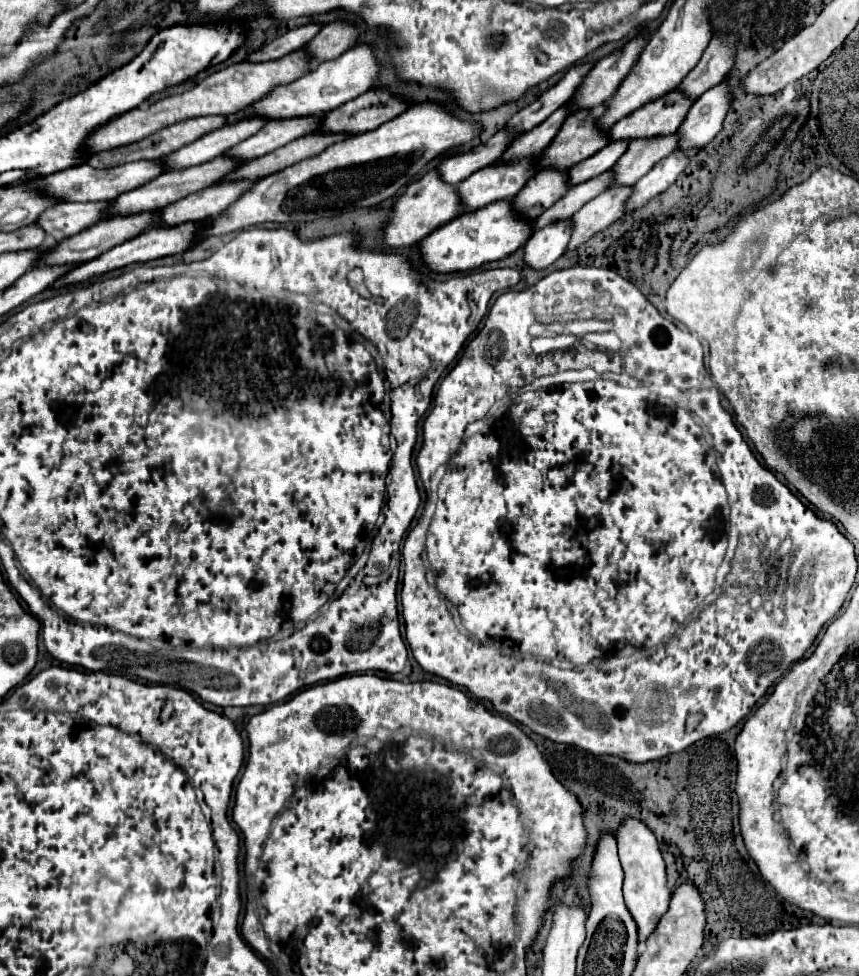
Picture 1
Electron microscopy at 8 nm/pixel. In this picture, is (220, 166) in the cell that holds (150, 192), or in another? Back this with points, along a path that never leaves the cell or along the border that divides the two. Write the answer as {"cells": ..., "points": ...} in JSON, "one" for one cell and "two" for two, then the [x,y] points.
{"cells":"one","points":[[180,187]]}

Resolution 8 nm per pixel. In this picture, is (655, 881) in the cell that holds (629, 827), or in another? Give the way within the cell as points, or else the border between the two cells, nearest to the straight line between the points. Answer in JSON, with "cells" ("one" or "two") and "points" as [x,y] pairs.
{"cells":"one","points":[[639,856]]}

